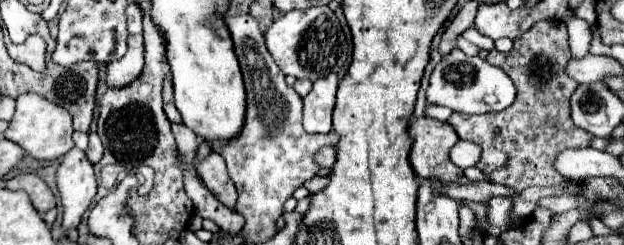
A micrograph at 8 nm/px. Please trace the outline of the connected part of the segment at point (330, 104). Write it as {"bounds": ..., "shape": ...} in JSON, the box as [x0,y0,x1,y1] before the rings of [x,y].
{"bounds":[304,74,338,134],"shape":[[[328,74],[314,82],[314,88],[304,96],[304,130],[312,134],[328,134],[332,130],[332,110],[336,102],[338,76]]]}

